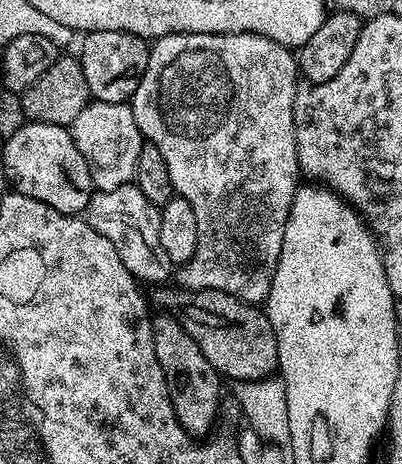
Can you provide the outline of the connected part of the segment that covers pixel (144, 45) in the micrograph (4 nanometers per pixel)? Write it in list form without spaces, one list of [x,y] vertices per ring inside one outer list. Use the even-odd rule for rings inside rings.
[[[90,31],[83,39],[78,58],[89,96],[97,103],[128,103],[146,73],[149,40],[125,31]]]

